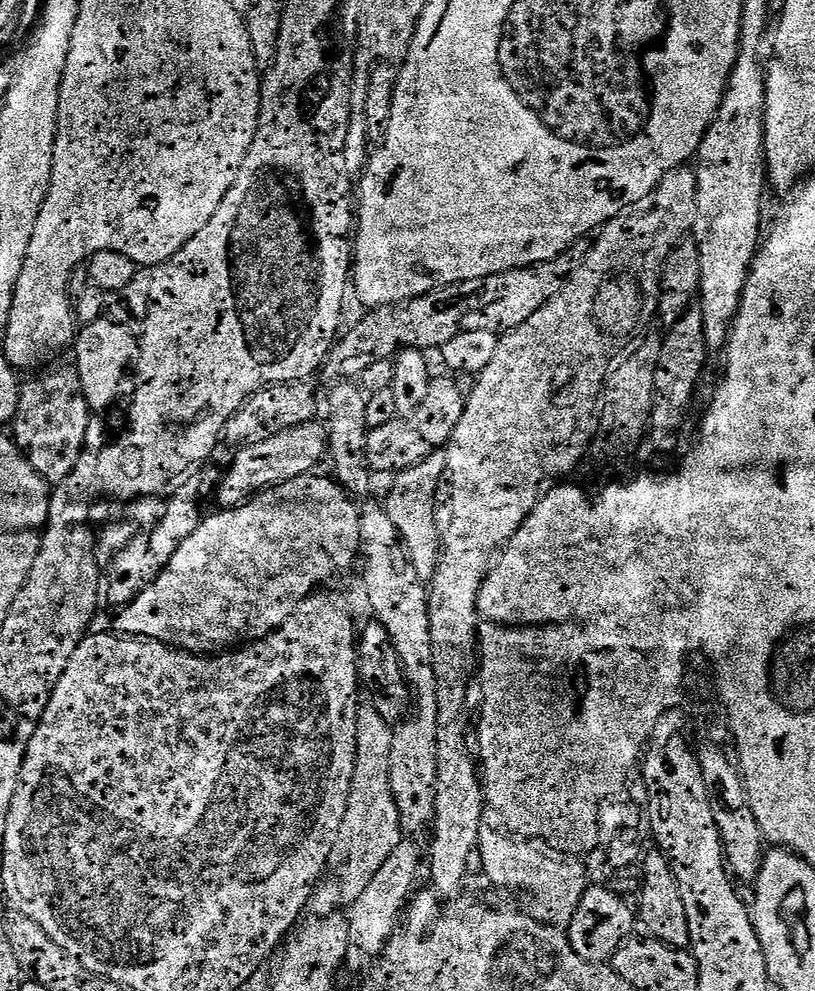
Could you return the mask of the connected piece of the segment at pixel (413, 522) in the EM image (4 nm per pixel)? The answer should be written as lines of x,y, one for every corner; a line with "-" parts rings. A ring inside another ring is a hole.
443,455
427,456
421,464
405,468
393,479
396,481
393,482
392,489
388,492
388,500
386,499
388,517
390,522
394,522
401,540
404,541
404,548
408,551
408,561
412,563
412,568
420,575
420,579
425,582
431,581
440,551
436,487
439,484
441,487
445,476

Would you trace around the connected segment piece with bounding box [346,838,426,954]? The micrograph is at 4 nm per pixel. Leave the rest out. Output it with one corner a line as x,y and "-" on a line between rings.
404,838
381,868
372,875
372,881
366,886
365,892
351,901
352,913
347,913
346,919
348,938
355,951
357,948
360,952
383,953
398,927
406,901
413,895
412,887
416,884
416,875
420,872
420,859
423,856
425,859
425,845
423,848
416,838

